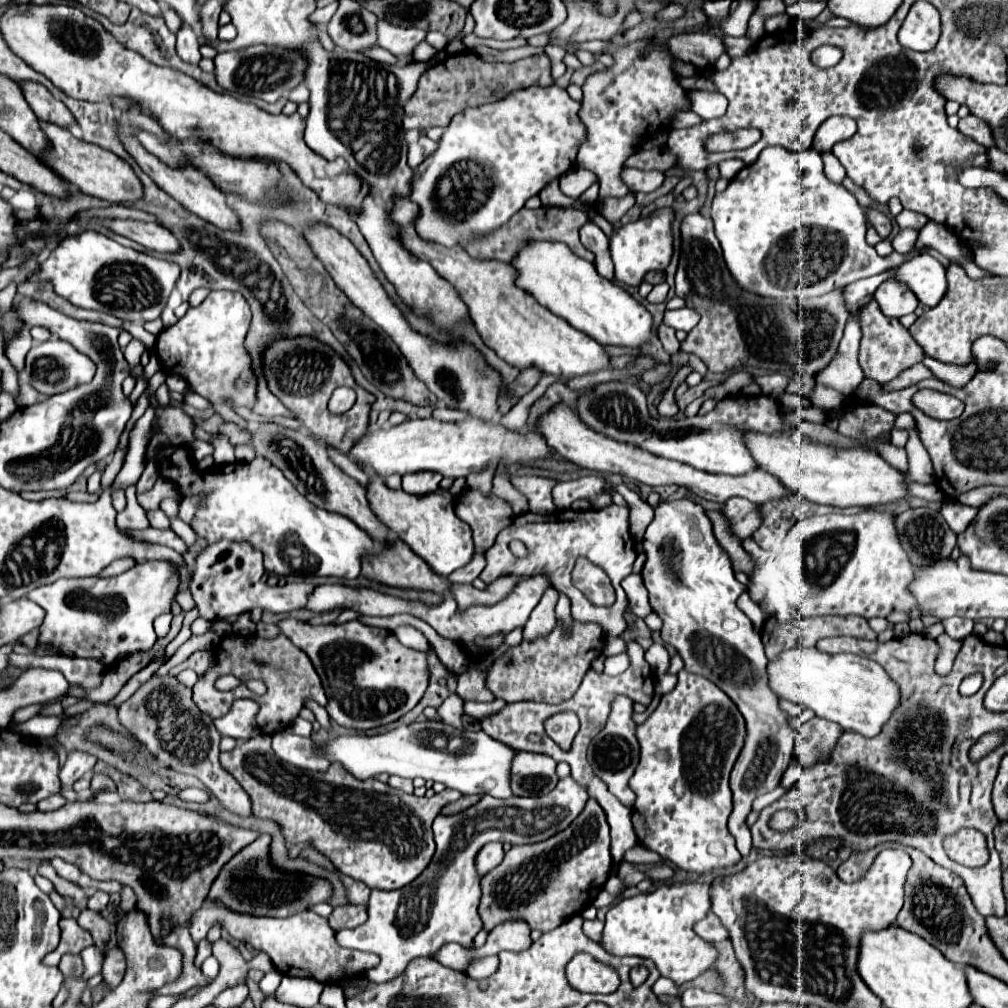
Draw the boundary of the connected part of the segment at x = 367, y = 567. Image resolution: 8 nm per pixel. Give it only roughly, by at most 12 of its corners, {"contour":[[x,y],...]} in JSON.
{"contour":[[402,540],[362,564],[362,576],[392,588],[452,594]]}

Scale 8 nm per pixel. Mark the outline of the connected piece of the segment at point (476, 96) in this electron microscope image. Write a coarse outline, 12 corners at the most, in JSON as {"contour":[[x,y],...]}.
{"contour":[[546,54],[428,68],[404,130],[446,128],[458,112],[554,84]]}

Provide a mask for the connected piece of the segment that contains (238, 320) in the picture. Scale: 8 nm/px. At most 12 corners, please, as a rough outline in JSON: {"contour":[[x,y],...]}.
{"contour":[[210,292],[156,338],[162,372],[252,408],[250,306]]}

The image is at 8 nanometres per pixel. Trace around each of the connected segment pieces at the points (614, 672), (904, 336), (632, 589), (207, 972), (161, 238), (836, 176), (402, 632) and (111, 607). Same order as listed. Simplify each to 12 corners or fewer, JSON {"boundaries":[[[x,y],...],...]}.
{"boundaries":[[[626,654],[606,656],[604,674],[618,676],[628,668]],[[874,298],[858,308],[860,366],[886,384],[922,346]],[[630,574],[622,588],[630,610],[646,618],[652,612],[642,574]],[[208,956],[202,964],[202,974],[214,982],[220,972],[220,962]],[[106,224],[146,250],[180,254],[178,238],[160,224]],[[832,152],[822,154],[828,180],[842,182],[846,170]],[[402,624],[394,636],[410,648],[430,650],[430,642],[414,626]],[[178,572],[60,578],[28,594],[38,644],[108,668],[156,642]]]}

